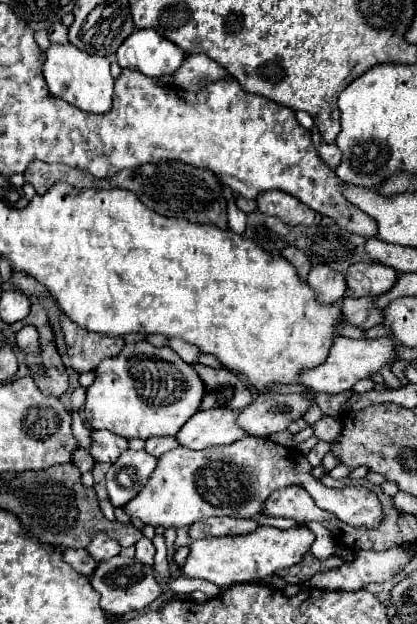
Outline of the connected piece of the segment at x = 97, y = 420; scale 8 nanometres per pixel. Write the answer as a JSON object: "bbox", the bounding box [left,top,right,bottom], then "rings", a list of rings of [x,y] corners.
{"bbox":[83,342,203,438],"rings":[[[149,342],[127,344],[125,352],[103,360],[93,384],[85,390],[83,416],[89,428],[111,430],[123,438],[175,436],[193,416],[203,398],[203,382],[195,370],[171,348],[155,348]]]}

